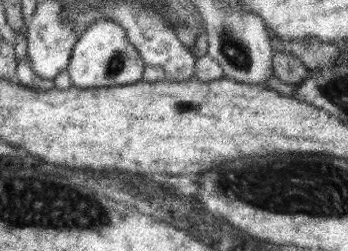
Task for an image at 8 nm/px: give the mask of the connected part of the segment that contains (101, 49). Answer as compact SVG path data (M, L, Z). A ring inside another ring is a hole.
M98 19L81 32L73 47L67 72L75 87L98 89L141 81L145 66L139 52L127 40L123 27L110 19Z

